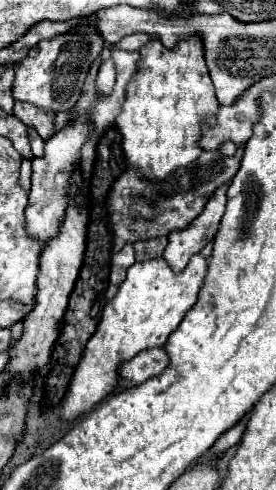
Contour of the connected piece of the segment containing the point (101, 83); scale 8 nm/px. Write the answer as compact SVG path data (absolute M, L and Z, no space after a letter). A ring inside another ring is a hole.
M106 60L100 70L98 70L98 78L96 78L96 92L98 96L106 96L110 94L112 86L114 86L116 74L114 74L114 62Z

